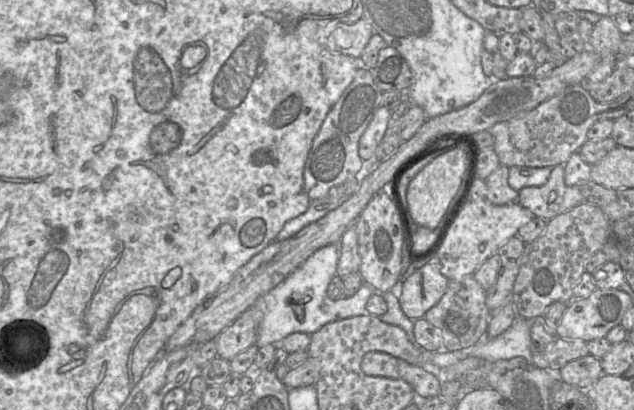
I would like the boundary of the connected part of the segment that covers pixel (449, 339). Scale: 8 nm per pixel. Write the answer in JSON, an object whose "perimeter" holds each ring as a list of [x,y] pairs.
{"perimeter":[[[473,274],[460,279],[449,280],[448,287],[440,301],[423,316],[435,326],[443,338],[443,347],[447,351],[459,351],[474,345],[487,334],[491,311],[487,308],[486,291],[475,280]]]}

